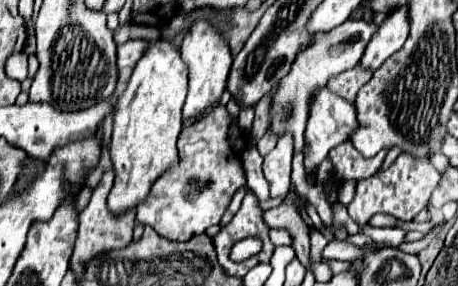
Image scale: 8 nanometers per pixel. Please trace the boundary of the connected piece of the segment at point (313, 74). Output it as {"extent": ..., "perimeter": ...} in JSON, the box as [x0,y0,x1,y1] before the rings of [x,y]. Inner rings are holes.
{"extent":[271,19,377,153],"perimeter":[[[349,19],[343,25],[339,25],[333,31],[327,33],[315,33],[311,43],[301,49],[291,65],[291,71],[277,83],[273,95],[271,95],[271,127],[277,137],[283,137],[285,133],[293,135],[295,153],[303,149],[303,131],[309,119],[309,107],[311,97],[317,89],[323,89],[327,81],[359,63],[359,57],[363,55],[367,43],[377,33],[375,23],[365,23],[361,19]]]}

